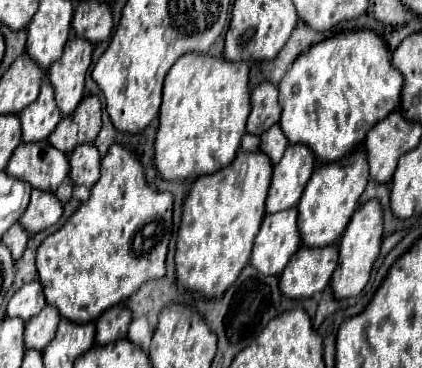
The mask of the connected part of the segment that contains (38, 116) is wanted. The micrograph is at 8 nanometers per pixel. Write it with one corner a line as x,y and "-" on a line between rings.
44,83
38,99
30,103
30,107
26,107
18,117
22,123
22,141
44,141
60,121
60,109
56,107
52,85

